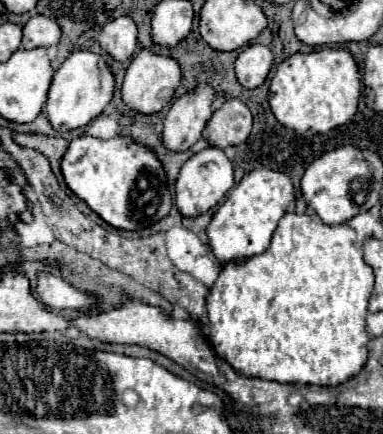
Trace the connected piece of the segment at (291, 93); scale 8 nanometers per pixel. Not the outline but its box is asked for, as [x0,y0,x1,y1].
[269,47,361,137]

